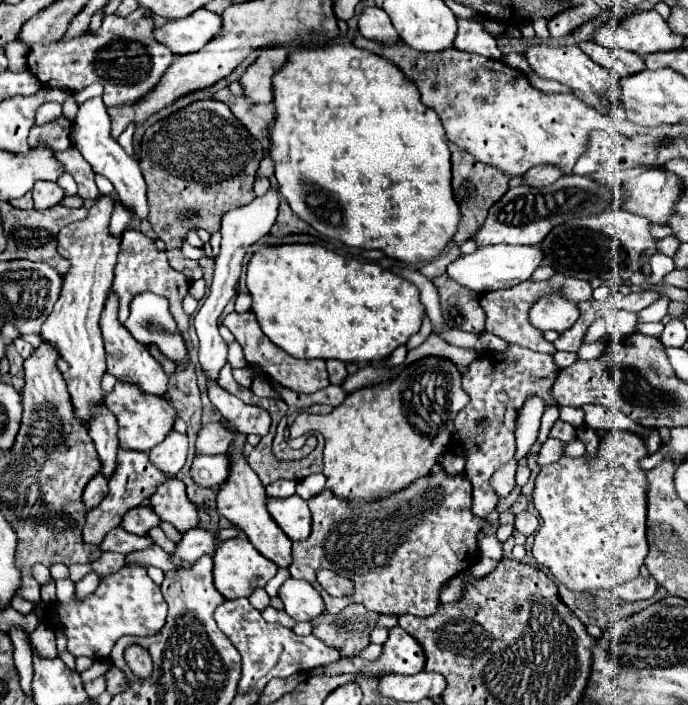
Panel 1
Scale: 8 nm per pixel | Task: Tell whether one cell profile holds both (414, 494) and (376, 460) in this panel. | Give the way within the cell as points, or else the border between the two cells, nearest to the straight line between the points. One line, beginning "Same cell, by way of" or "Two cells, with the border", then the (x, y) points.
Two cells, with the border (336, 497), (352, 502), (385, 500), (387, 497), (390, 497), (390, 494), (398, 493), (406, 489), (406, 486), (411, 485), (417, 479), (431, 474)

